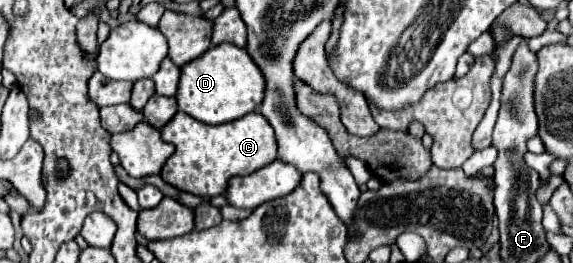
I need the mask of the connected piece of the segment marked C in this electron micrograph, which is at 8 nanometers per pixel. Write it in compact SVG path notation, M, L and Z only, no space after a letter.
M178 111L160 129L160 135L166 143L172 143L176 147L176 151L162 167L162 179L176 189L200 195L204 199L222 195L230 177L250 175L276 159L276 141L272 127L260 113L248 113L236 121L222 125L206 125Z

